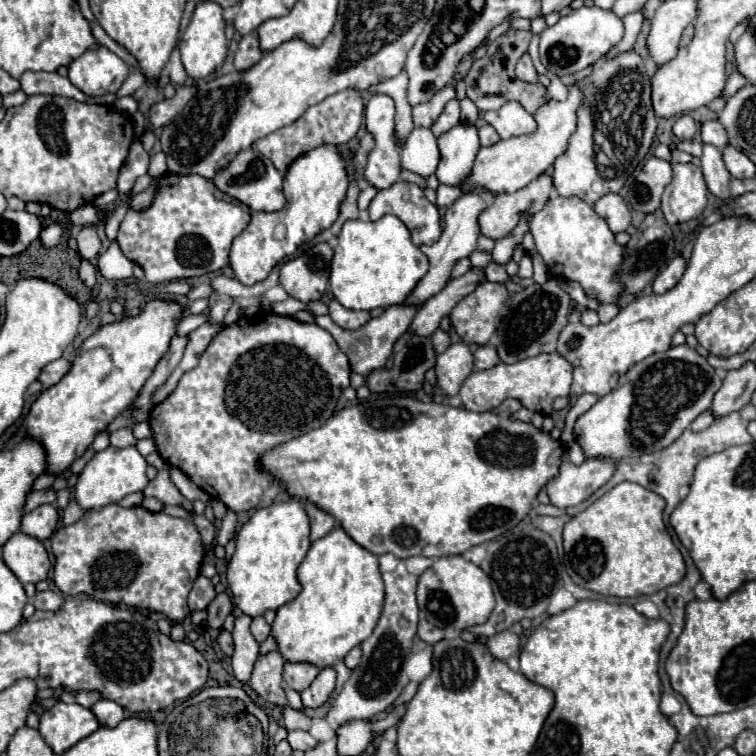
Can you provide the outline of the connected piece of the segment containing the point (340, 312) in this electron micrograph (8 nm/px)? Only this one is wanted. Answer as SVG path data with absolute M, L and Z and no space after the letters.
M332 299L328 307L330 307L330 317L342 329L352 329L352 331L360 329L370 319L368 311L350 311L350 309L344 309L336 299Z

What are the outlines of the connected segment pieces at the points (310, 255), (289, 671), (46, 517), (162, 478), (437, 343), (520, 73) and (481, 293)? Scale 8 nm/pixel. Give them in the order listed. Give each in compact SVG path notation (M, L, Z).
M316 243L310 251L280 267L280 285L290 297L304 303L320 299L328 285L330 261L332 247L328 243Z
M284 663L284 681L288 687L302 691L314 681L318 671L320 669L312 667L312 663Z
M40 505L22 517L20 531L44 541L56 531L58 521L60 521L60 515L54 505Z
M164 465L164 467L158 471L156 479L152 479L152 481L146 485L146 489L142 491L144 497L156 497L156 499L160 499L164 505L182 505L182 507L186 507L186 509L192 509L192 503L190 503L188 499L184 499L184 497L180 495L180 491L176 489L176 485L170 481L168 469L170 469L170 467Z
M438 329L438 331L432 335L432 347L434 347L434 351L436 351L436 353L444 353L444 351L448 349L448 345L450 345L448 333L444 333L442 329Z
M528 53L522 55L522 59L518 61L518 65L516 65L516 77L520 81L526 81L526 83L538 83L538 73L536 73L536 69L534 69Z
M484 281L476 291L464 297L450 313L454 331L464 343L486 345L496 331L496 317L508 299L508 289L504 283Z

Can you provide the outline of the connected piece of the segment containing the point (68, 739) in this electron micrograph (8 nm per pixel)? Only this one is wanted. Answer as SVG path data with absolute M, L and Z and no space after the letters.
M58 701L40 715L40 733L56 755L62 755L98 727L100 723L92 709L78 703Z

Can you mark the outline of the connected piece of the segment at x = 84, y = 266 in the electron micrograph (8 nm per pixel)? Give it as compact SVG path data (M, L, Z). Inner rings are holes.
M81 261L80 267L78 269L78 274L83 283L92 288L96 283L97 275L96 266L92 265L89 261Z

